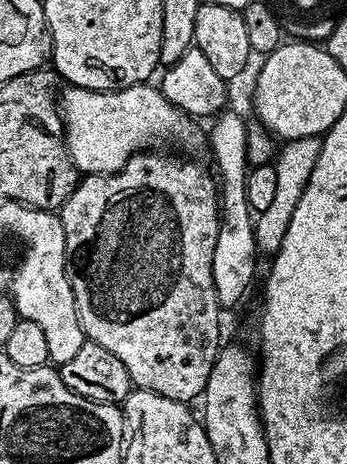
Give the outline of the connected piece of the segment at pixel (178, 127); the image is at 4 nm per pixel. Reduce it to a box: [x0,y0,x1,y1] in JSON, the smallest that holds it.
[58,82,200,175]

